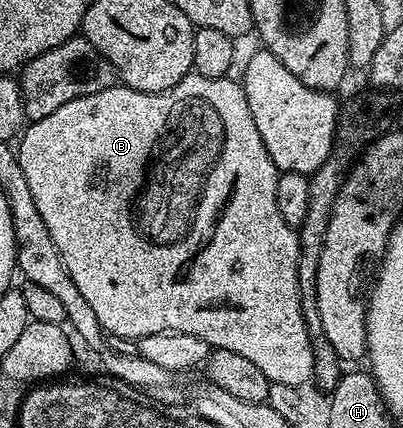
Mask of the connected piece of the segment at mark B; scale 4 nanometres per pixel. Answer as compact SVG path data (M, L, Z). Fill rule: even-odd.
M192 72L173 88L156 94L137 92L128 86L116 84L105 88L105 92L93 92L93 96L81 96L77 100L69 100L69 104L61 104L57 112L31 122L22 131L18 142L21 172L25 172L29 192L33 192L37 212L41 212L45 228L49 228L49 236L53 236L53 244L57 244L57 252L73 284L77 284L81 296L85 296L89 308L93 308L108 335L138 340L172 330L185 332L189 336L200 337L211 348L245 356L256 368L265 372L271 383L303 388L311 382L309 380L315 374L315 350L311 347L311 334L303 319L303 298L299 295L299 236L293 227L281 220L281 212L277 209L277 180L281 171L273 164L269 152L265 152L265 144L261 144L261 132L257 132L257 124L253 124L253 112L249 112L249 100L245 100L245 92L239 82L227 77L206 78ZM181 154L189 156L185 170L191 162L191 202L185 208L183 202L175 202L175 196L173 202L169 198L169 186L181 186L181 178L175 180L175 176L181 176Z

